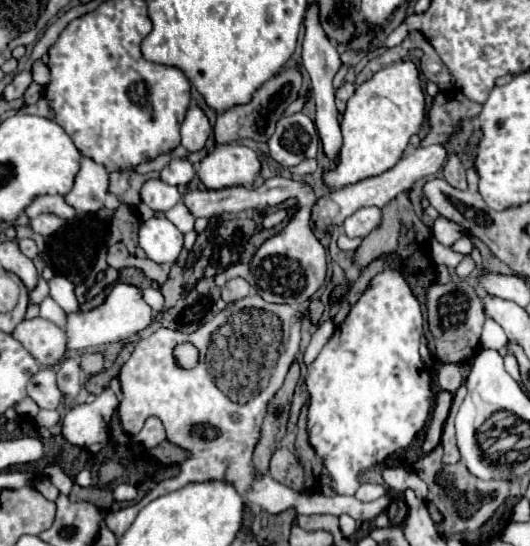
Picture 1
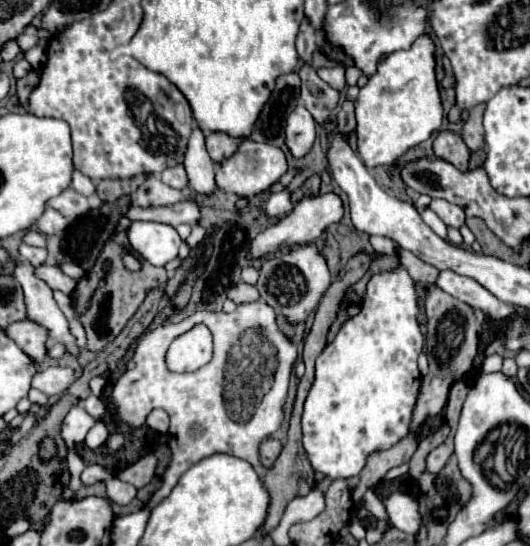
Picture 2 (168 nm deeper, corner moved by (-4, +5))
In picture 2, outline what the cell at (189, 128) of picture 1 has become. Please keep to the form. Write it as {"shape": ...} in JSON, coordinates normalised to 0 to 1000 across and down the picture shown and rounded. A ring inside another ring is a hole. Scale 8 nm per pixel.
{"shape":[[[368,231],[360,249],[357,249],[345,304],[349,304],[353,322],[357,322],[357,341],[368,352],[398,355],[406,348],[406,300],[391,282],[387,245],[375,231]]]}

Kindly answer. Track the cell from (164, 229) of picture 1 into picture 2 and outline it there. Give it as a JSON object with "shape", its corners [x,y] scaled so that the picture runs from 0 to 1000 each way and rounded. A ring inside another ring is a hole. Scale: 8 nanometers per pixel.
{"shape":[[[251,407],[243,414],[243,447],[255,465],[289,487],[311,487],[338,465],[342,436],[334,421],[304,407]]]}

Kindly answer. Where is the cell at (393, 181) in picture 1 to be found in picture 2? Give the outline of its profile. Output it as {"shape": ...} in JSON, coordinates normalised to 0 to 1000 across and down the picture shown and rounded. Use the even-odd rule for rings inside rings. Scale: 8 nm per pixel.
{"shape":[[[617,352],[617,355],[598,355],[598,359],[575,359],[572,366],[560,370],[560,381],[553,381],[553,388],[545,396],[538,396],[526,410],[504,418],[500,425],[492,425],[470,451],[470,473],[489,473],[496,465],[519,462],[523,454],[545,454],[553,447],[579,447],[591,443],[594,436],[602,436],[625,410],[643,407],[651,392],[651,377],[647,377],[647,363],[632,352]]]}

